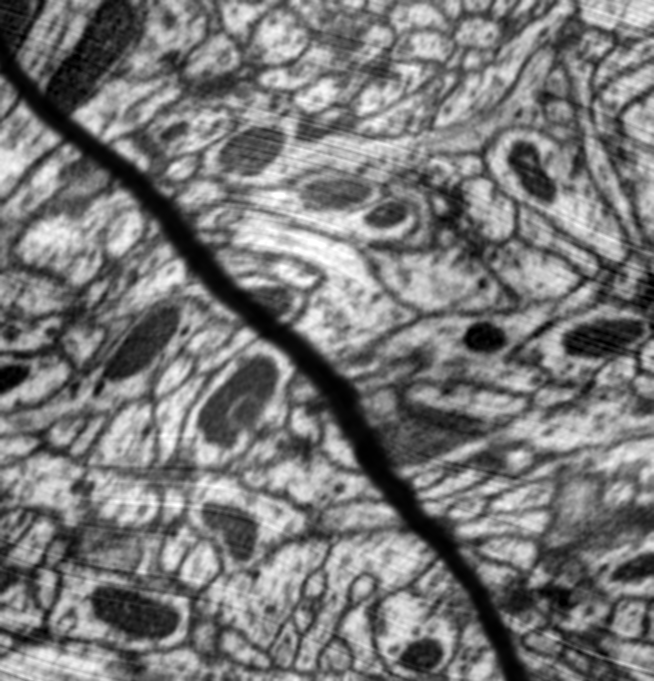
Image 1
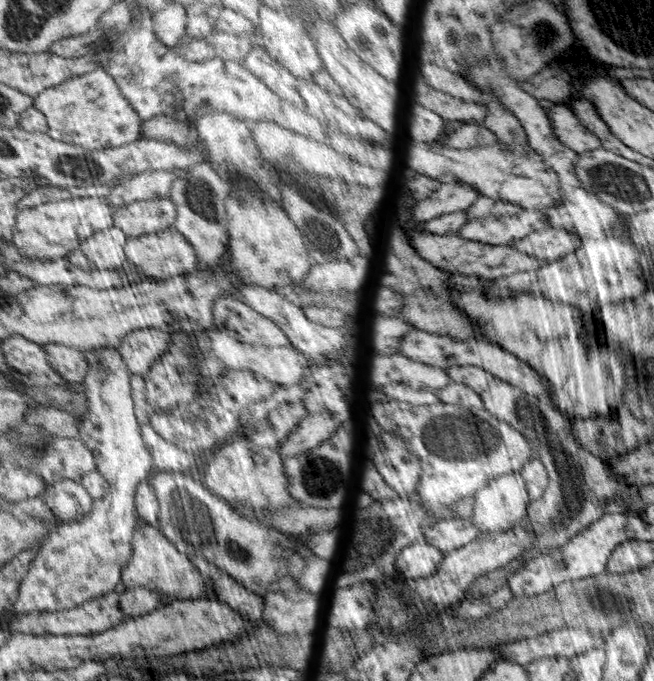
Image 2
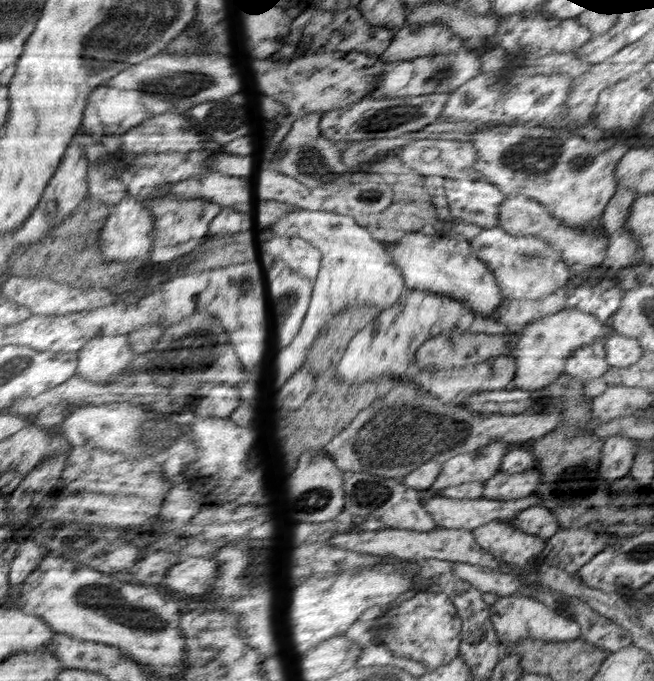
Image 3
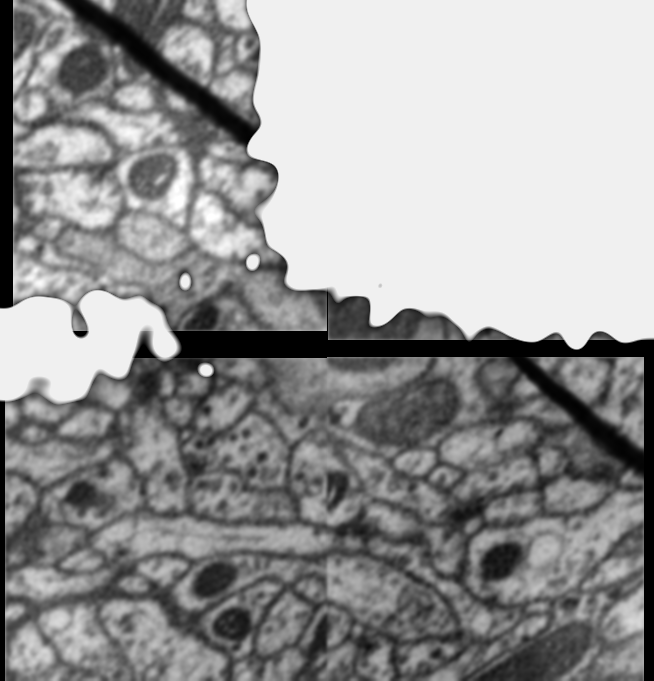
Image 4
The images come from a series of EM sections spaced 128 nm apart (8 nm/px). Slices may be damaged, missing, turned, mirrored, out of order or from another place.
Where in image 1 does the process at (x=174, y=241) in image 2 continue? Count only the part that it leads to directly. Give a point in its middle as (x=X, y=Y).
(x=526, y=274)

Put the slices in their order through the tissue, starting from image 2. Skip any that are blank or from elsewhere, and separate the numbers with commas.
2, 1, 3, 4

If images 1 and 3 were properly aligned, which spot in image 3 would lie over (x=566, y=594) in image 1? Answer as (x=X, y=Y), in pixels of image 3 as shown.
(x=587, y=571)

